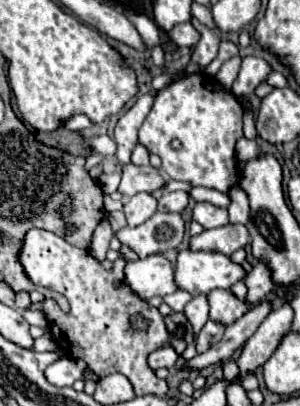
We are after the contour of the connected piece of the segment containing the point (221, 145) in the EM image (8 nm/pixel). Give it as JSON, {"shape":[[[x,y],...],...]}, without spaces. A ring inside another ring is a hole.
{"shape":[[[202,72],[186,74],[156,94],[138,138],[140,144],[162,158],[162,172],[166,172],[168,178],[228,192],[238,184],[234,144],[242,136],[242,112],[240,102],[224,90],[220,82],[210,80],[210,76]],[[172,138],[182,142],[180,150],[170,148]]]}

